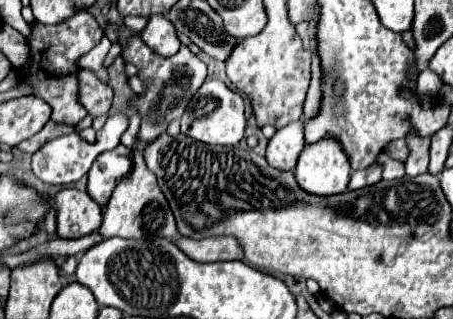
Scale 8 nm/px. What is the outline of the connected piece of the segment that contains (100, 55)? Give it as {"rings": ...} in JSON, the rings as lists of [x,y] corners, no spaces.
{"rings":[[[103,38],[93,50],[89,50],[87,54],[83,54],[83,56],[77,60],[77,68],[89,68],[89,70],[93,70],[93,72],[97,74],[97,78],[99,78],[101,82],[107,82],[109,76],[107,76],[107,70],[105,70],[105,66],[103,66],[103,60],[105,60],[109,48],[111,48],[109,38]]]}

